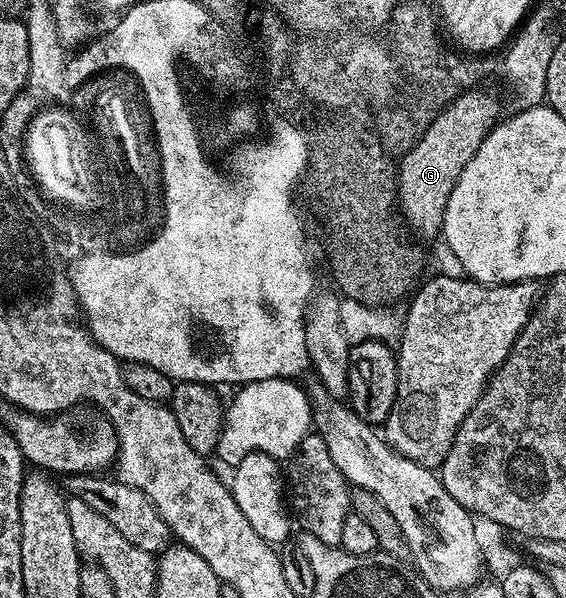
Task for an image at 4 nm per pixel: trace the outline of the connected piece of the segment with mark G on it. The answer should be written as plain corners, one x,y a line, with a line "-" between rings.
476,86
463,91
442,111
436,111
423,137
419,141
416,139
398,161
398,203
406,223
423,236
431,236
434,232
436,235
442,229
449,194
453,194
461,170
469,166
469,158
477,154
481,142
501,119
498,98
481,89

